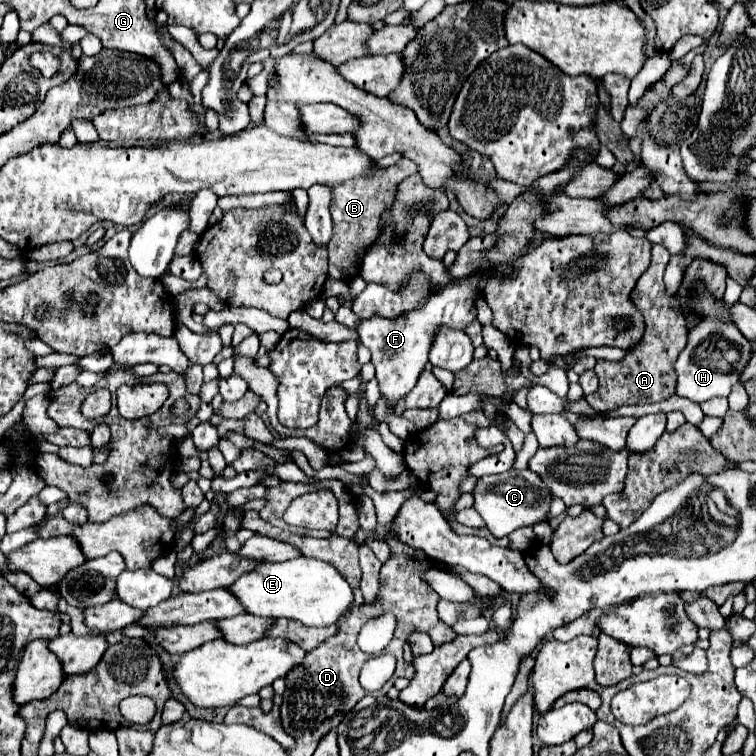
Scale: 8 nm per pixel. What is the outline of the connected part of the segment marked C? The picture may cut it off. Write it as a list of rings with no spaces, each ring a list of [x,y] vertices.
[[[510,470],[504,474],[482,476],[478,480],[478,486],[474,488],[474,498],[476,498],[474,508],[484,518],[488,530],[496,538],[502,538],[502,536],[508,536],[510,532],[514,532],[516,528],[546,522],[554,496],[536,472],[532,472],[532,470]]]

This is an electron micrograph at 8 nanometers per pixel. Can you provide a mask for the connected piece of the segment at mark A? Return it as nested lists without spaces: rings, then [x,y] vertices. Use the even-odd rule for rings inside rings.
[[[654,244],[652,262],[632,290],[632,304],[644,316],[644,334],[640,342],[632,344],[620,362],[598,360],[594,366],[594,372],[600,378],[600,386],[594,394],[588,394],[586,400],[596,412],[614,412],[624,404],[662,402],[676,394],[674,362],[688,342],[688,328],[678,298],[666,292],[664,266],[668,266],[668,256],[670,254],[664,250],[664,246]]]

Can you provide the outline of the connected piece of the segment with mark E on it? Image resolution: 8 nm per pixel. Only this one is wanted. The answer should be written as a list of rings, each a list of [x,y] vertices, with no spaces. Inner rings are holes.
[[[306,556],[288,560],[288,562],[278,562],[278,564],[260,564],[256,570],[244,574],[244,578],[234,582],[230,586],[230,590],[236,594],[236,598],[240,598],[240,602],[244,602],[248,614],[270,616],[270,618],[292,618],[306,626],[336,624],[354,606],[354,594],[352,594],[350,584],[346,582],[346,578],[332,564],[326,564],[316,558],[306,558]]]

